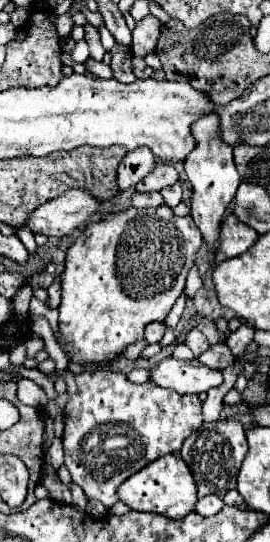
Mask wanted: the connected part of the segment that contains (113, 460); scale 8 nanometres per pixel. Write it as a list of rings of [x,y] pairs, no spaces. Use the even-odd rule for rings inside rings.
[[[65,369],[63,379],[69,391],[63,431],[65,467],[87,499],[97,499],[107,509],[119,501],[117,487],[127,477],[161,455],[179,453],[183,441],[203,421],[197,395],[179,395],[151,381],[135,385],[125,373],[85,371],[73,375]]]

